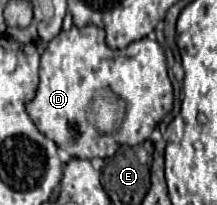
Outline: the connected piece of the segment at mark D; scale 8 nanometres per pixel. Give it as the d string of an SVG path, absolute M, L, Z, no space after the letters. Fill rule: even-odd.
M94 24L60 32L54 36L40 58L40 82L34 98L26 104L36 128L52 138L74 158L108 158L114 156L120 144L136 146L146 140L154 126L173 107L173 87L168 78L164 50L156 40L142 38L124 50L112 50L106 44L106 32ZM92 96L120 96L122 122L114 134L98 134L86 120L86 110Z

